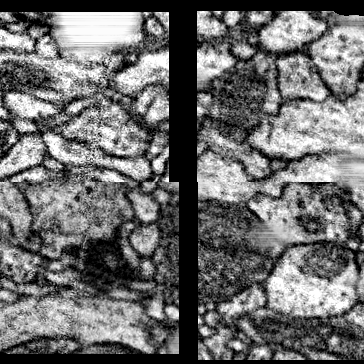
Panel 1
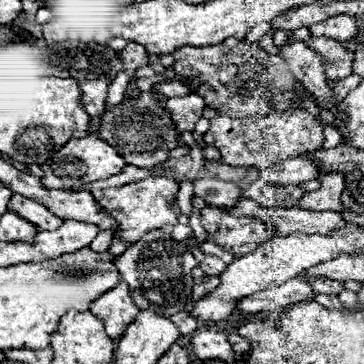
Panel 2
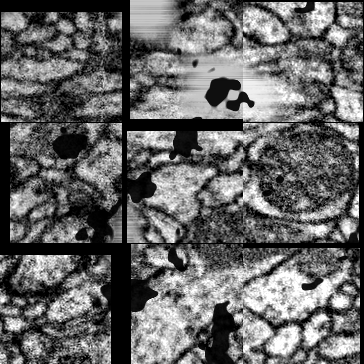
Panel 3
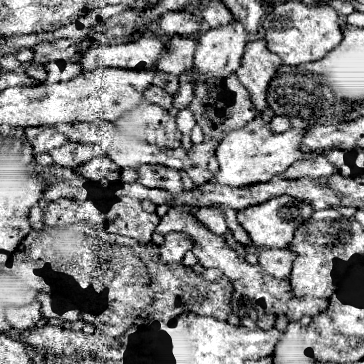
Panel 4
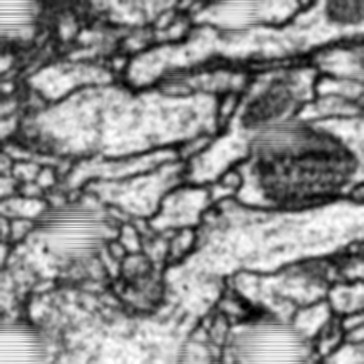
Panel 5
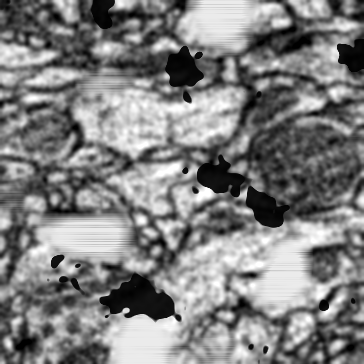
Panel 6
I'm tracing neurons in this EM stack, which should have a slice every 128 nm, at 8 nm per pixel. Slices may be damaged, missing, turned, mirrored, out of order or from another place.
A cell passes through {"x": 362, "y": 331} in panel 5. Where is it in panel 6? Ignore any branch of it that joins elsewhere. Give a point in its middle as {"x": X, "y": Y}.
{"x": 335, "y": 348}

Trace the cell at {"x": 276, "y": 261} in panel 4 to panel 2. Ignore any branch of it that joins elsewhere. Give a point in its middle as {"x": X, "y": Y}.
{"x": 94, "y": 90}

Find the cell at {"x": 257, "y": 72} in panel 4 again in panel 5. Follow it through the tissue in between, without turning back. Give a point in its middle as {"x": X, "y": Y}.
{"x": 275, "y": 6}

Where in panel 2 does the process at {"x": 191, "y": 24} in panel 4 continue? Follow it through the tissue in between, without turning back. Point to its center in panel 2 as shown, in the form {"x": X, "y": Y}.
{"x": 206, "y": 343}

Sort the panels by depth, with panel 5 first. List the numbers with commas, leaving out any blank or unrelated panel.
5, 6, 3, 1, 2, 4

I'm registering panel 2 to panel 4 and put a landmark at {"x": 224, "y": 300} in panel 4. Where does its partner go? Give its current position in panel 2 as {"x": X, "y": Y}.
{"x": 128, "y": 69}

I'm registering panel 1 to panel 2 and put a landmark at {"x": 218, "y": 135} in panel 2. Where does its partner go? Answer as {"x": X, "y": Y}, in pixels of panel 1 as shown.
{"x": 131, "y": 207}

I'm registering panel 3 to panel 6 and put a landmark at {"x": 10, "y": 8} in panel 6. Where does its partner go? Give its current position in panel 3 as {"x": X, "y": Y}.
{"x": 11, "y": 20}

